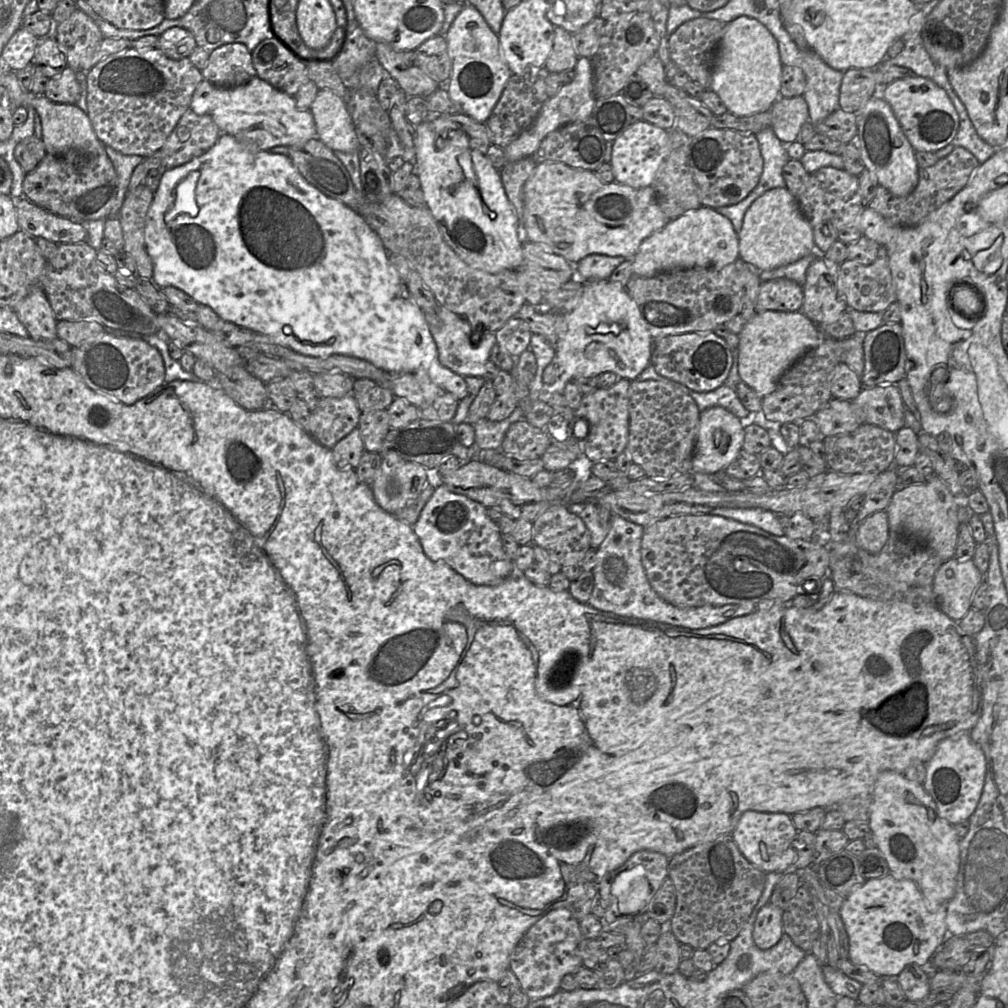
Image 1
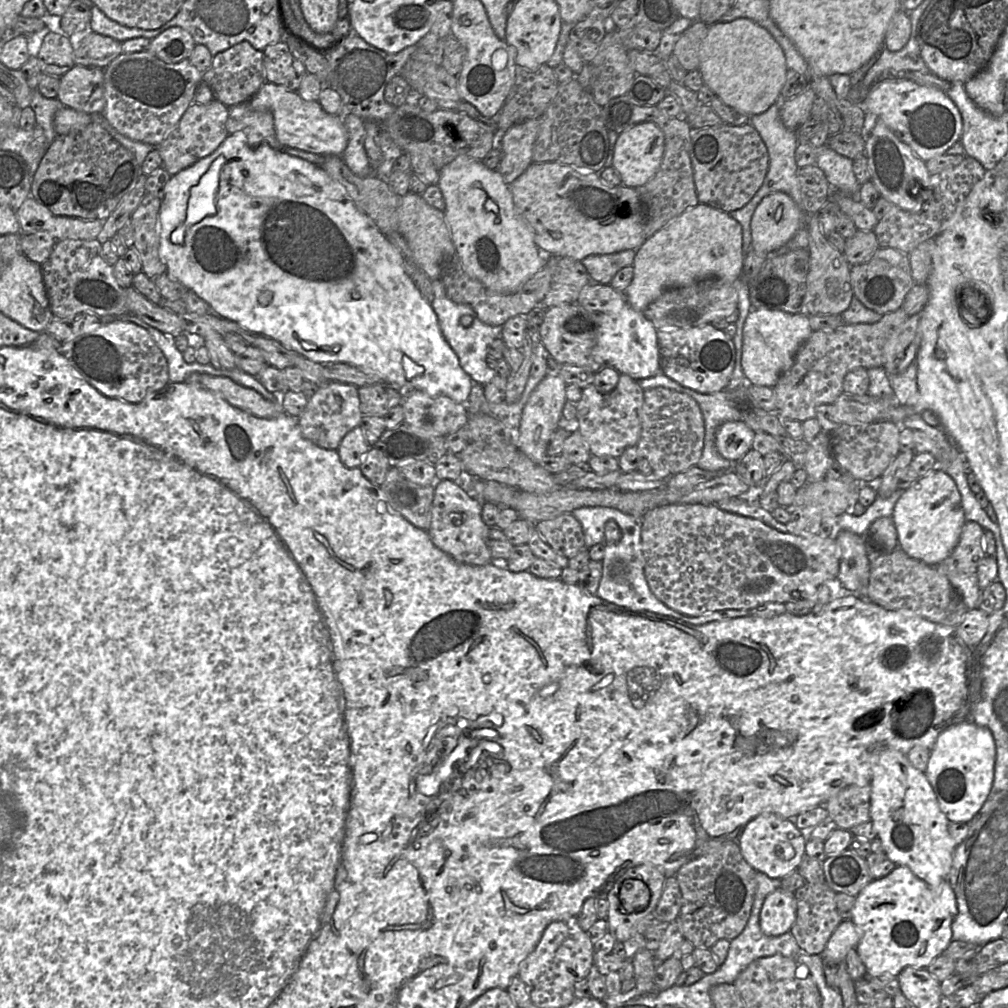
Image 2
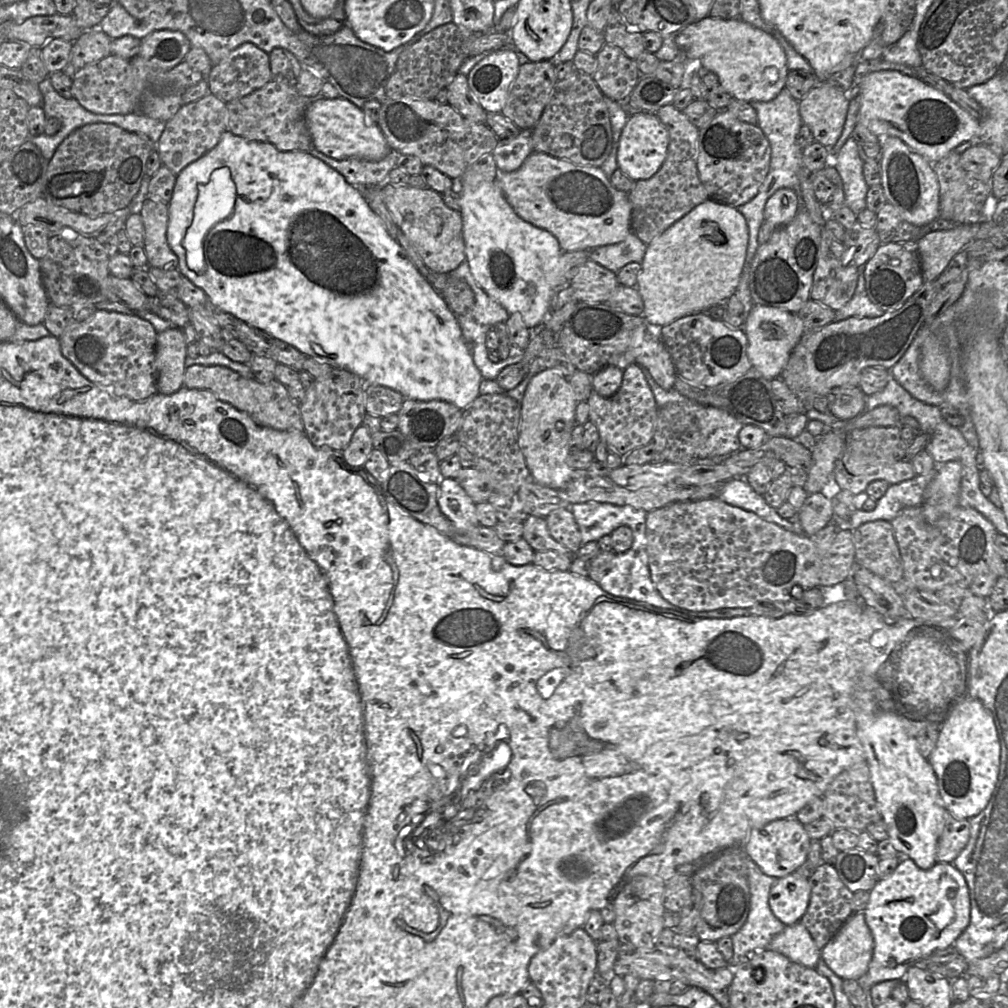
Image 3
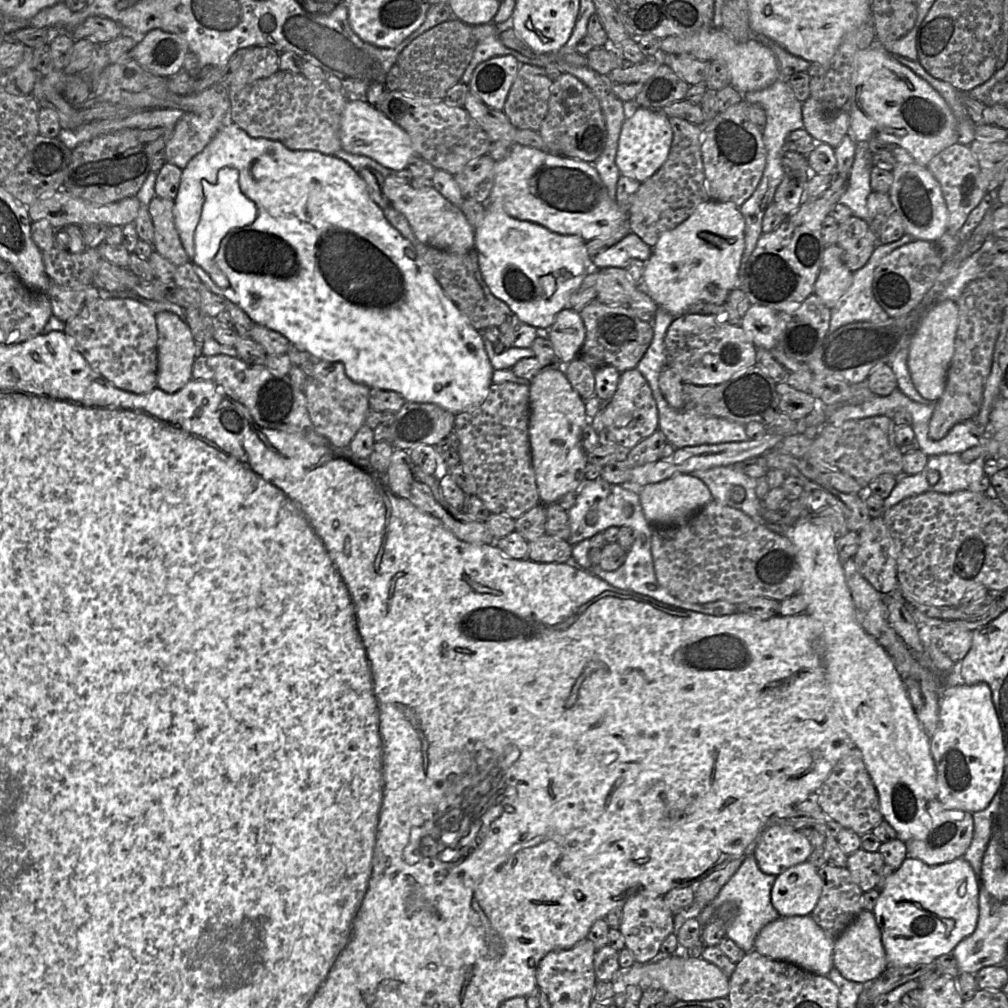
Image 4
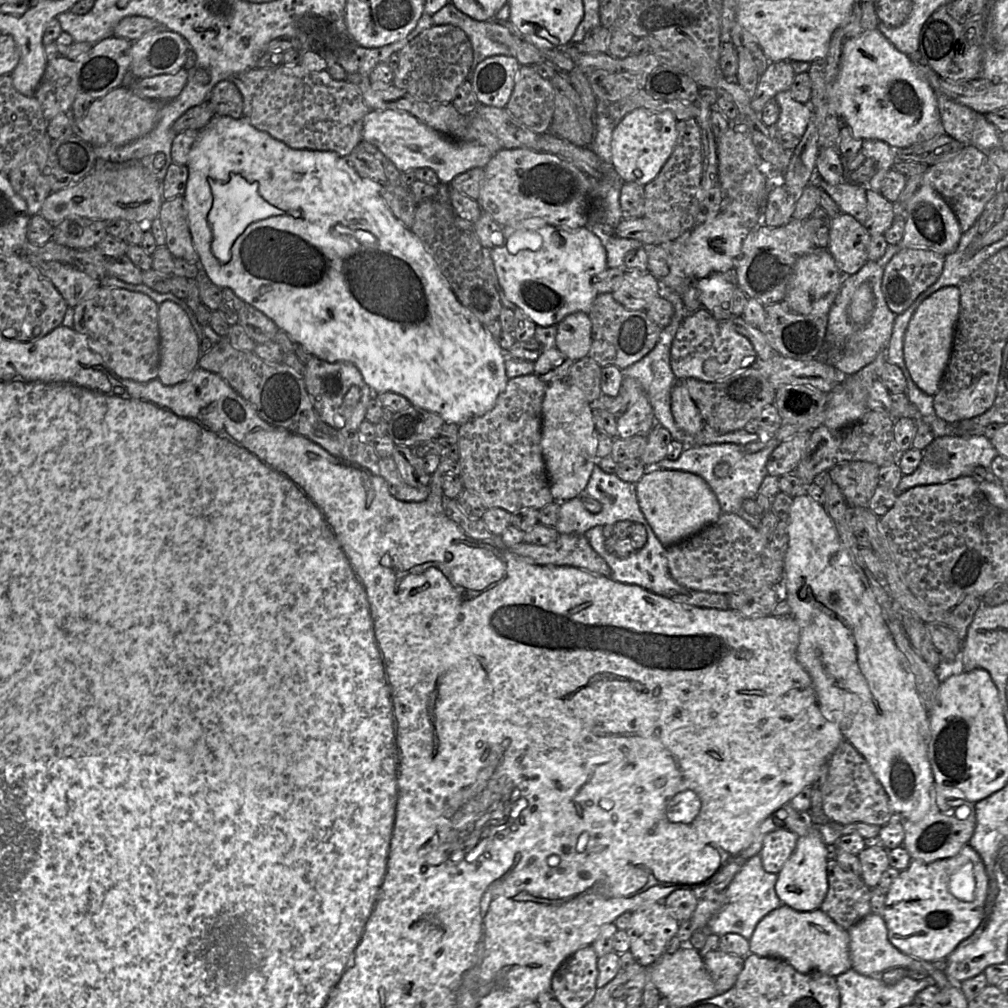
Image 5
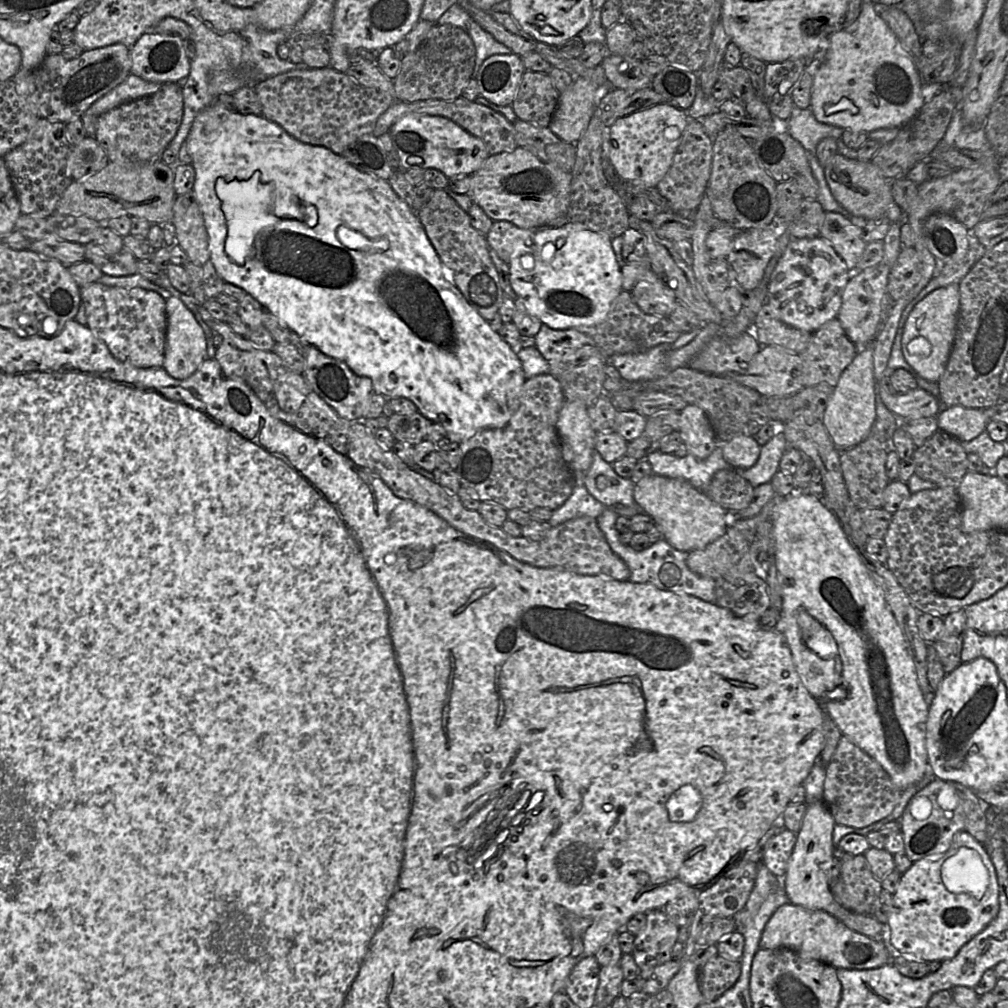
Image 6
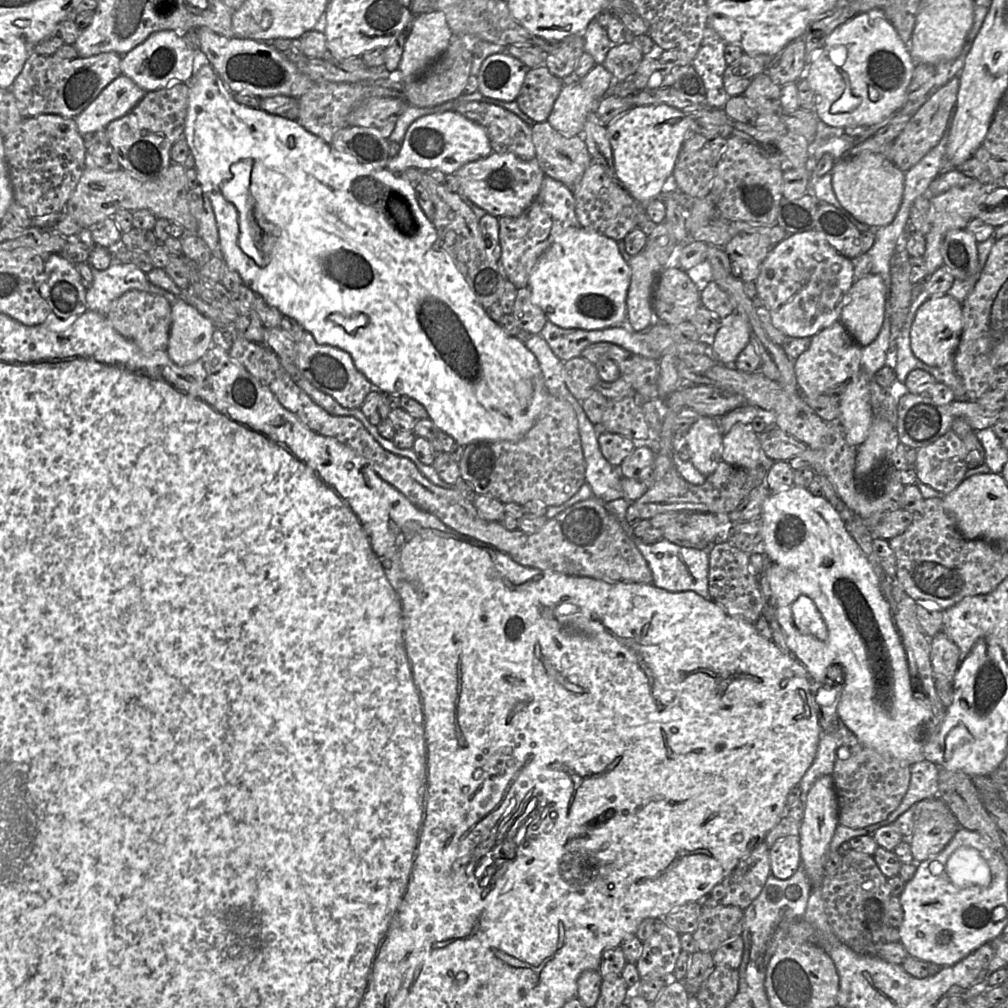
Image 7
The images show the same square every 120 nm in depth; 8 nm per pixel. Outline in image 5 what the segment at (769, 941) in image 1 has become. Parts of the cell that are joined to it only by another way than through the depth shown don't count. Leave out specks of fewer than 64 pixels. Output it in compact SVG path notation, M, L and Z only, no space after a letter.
M812 827L806 835L798 838L793 854L777 875L775 892L782 904L798 912L819 910L828 891L827 861L827 848L820 830L819 828Z

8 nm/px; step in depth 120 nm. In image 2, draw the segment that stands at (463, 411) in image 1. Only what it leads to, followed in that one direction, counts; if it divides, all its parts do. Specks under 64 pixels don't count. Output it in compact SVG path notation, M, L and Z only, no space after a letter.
M433 280L433 301L431 308L436 316L440 332L448 343L450 348L458 357L460 366L472 379L472 387L468 399L466 400L466 407L469 415L473 415L480 409L480 397L483 394L484 385L487 384L497 371L490 369L486 364L487 347L497 338L501 338L503 326L491 326L483 323L477 317L474 310L469 305L457 304L453 302L446 294L441 280Z

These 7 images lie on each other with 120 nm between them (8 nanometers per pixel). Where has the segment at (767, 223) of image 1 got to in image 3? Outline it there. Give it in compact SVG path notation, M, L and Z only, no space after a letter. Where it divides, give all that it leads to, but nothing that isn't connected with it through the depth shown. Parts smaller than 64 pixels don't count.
M790 188L777 190L766 202L764 220L777 227L788 224L799 211L799 198Z

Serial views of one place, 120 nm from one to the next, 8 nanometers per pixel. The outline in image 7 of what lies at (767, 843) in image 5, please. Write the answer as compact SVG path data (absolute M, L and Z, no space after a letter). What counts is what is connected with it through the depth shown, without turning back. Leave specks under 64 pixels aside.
M798 836L778 839L769 851L771 875L788 879L801 865L800 841Z

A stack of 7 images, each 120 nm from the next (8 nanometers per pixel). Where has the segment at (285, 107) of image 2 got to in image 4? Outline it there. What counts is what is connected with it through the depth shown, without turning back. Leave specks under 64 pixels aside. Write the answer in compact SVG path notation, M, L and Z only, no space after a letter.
M349 98L341 115L339 136L343 151L368 157L392 171L406 169L410 159L417 156L409 135L363 98Z

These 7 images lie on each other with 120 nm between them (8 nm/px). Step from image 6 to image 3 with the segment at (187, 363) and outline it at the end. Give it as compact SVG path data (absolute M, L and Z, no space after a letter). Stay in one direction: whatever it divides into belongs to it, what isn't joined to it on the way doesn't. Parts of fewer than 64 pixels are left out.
M172 327L157 334L155 370L158 394L172 395L183 388L186 349L180 328Z

